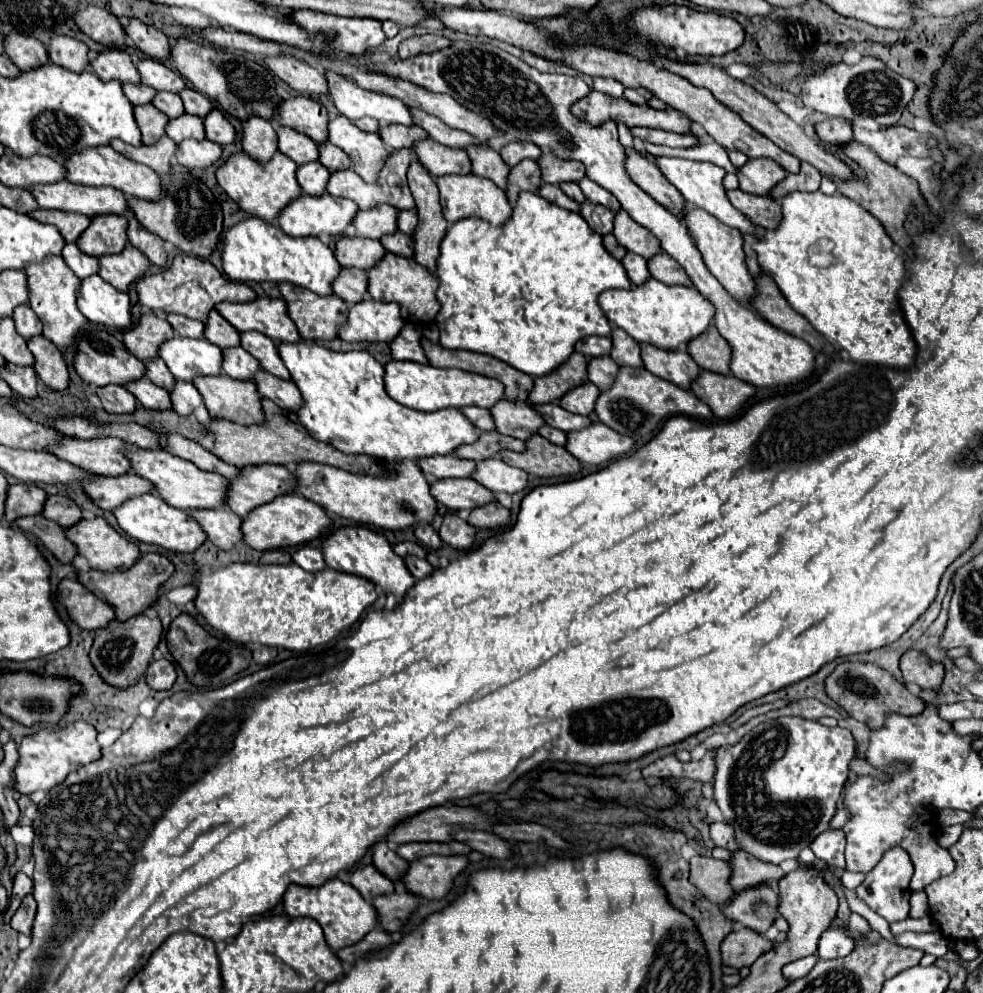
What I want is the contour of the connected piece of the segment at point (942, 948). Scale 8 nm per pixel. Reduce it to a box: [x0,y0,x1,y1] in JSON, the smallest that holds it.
[895,932,947,956]

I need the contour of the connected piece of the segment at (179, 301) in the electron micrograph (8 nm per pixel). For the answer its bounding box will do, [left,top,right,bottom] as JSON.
[135,254,255,322]

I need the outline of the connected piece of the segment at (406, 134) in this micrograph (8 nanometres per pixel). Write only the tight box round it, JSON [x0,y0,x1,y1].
[379,124,427,150]

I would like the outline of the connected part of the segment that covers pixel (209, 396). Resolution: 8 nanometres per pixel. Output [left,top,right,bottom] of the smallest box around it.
[193,374,263,424]

